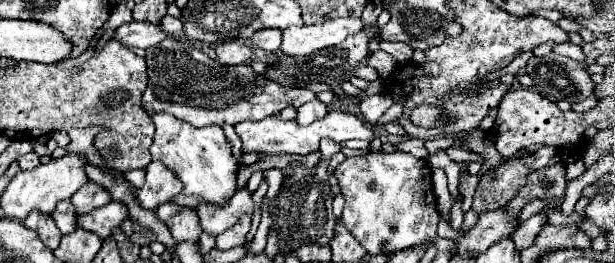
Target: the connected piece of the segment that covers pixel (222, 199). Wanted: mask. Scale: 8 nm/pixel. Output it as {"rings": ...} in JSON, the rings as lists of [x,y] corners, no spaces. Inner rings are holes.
{"rings":[[[150,114],[156,124],[154,144],[150,148],[152,160],[168,166],[184,184],[184,194],[198,196],[214,206],[226,206],[234,196],[238,184],[238,160],[234,158],[228,140],[220,126],[194,128],[182,120],[176,120],[170,114]]]}

